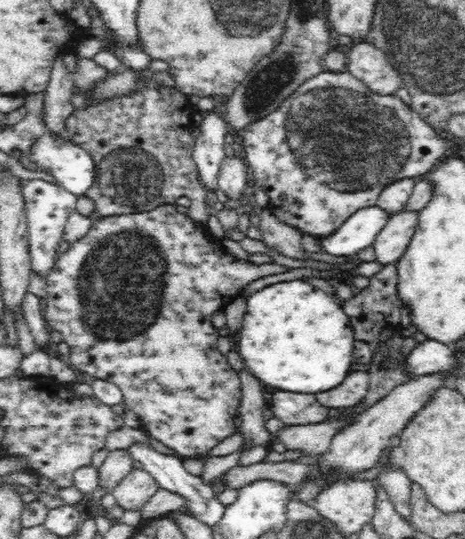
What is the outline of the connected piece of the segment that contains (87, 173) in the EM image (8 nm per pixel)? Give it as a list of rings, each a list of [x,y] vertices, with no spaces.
[[[49,131],[34,144],[30,157],[59,180],[59,184],[77,197],[94,184],[92,155],[72,141],[56,137]]]

